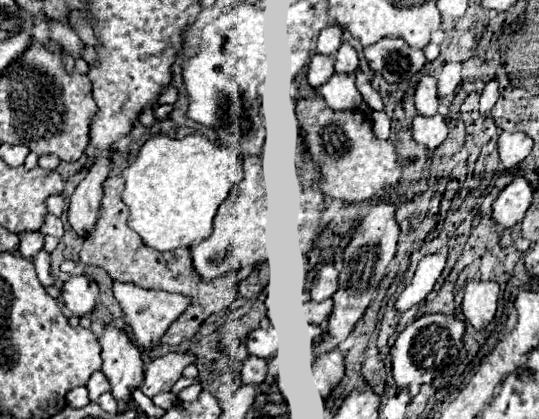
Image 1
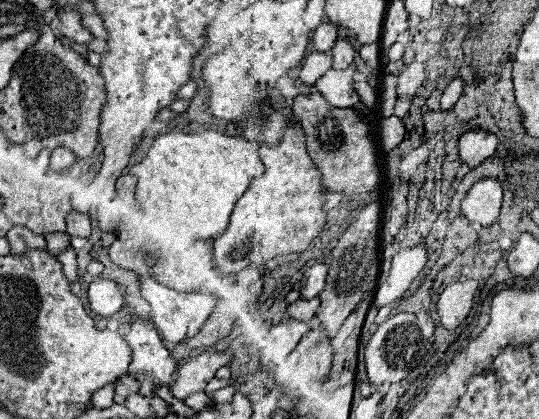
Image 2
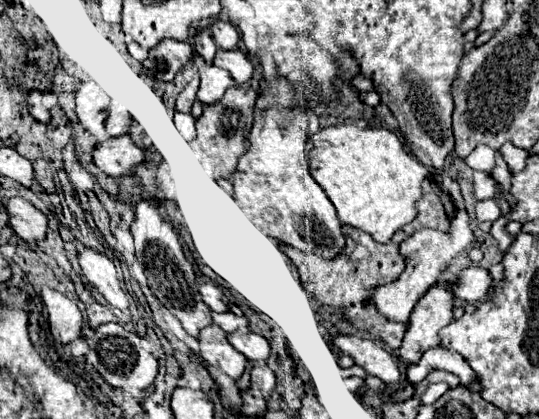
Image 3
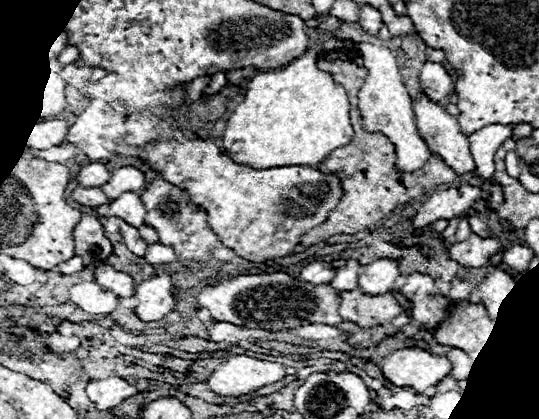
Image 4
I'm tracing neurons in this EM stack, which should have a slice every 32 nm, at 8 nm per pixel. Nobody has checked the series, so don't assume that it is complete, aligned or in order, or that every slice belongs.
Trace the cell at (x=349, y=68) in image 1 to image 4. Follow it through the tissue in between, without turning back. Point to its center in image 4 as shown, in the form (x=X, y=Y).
(x=93, y=198)

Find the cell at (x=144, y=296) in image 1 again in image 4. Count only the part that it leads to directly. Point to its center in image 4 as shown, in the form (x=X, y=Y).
(x=386, y=107)

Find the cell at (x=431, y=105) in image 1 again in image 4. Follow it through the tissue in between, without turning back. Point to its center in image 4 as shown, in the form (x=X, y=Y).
(x=110, y=279)

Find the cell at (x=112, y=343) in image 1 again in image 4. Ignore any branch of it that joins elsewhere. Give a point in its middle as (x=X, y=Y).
(x=439, y=129)

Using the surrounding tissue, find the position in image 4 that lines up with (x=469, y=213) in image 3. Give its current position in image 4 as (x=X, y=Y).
(x=365, y=44)

